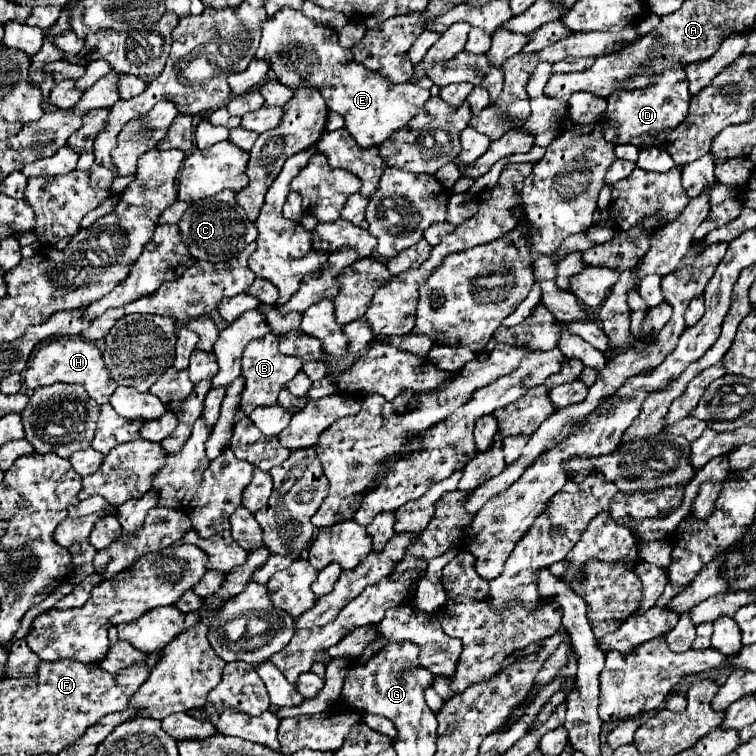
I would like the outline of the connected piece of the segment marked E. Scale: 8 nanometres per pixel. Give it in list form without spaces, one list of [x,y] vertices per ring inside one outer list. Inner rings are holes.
[[[292,8],[278,10],[278,14],[262,24],[262,40],[256,58],[270,60],[278,82],[286,86],[316,86],[322,92],[326,106],[344,116],[344,126],[362,148],[380,146],[394,130],[406,126],[406,122],[413,119],[430,98],[428,89],[412,86],[410,82],[393,84],[368,70],[354,60],[352,50],[338,46],[338,34],[334,30],[320,26],[300,10]]]

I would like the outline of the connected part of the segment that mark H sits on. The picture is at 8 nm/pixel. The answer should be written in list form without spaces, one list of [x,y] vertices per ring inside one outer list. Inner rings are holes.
[[[80,336],[76,338],[66,338],[62,342],[50,342],[46,346],[42,346],[30,368],[24,372],[24,382],[30,390],[36,390],[36,388],[42,388],[42,386],[50,386],[50,384],[56,384],[56,382],[68,382],[68,384],[82,384],[86,388],[86,392],[98,402],[98,404],[106,404],[110,400],[110,396],[114,394],[116,390],[116,382],[110,378],[110,374],[106,374],[106,368],[104,368],[104,360],[102,360],[102,354],[100,350],[92,344],[92,342],[86,342],[82,340]]]

